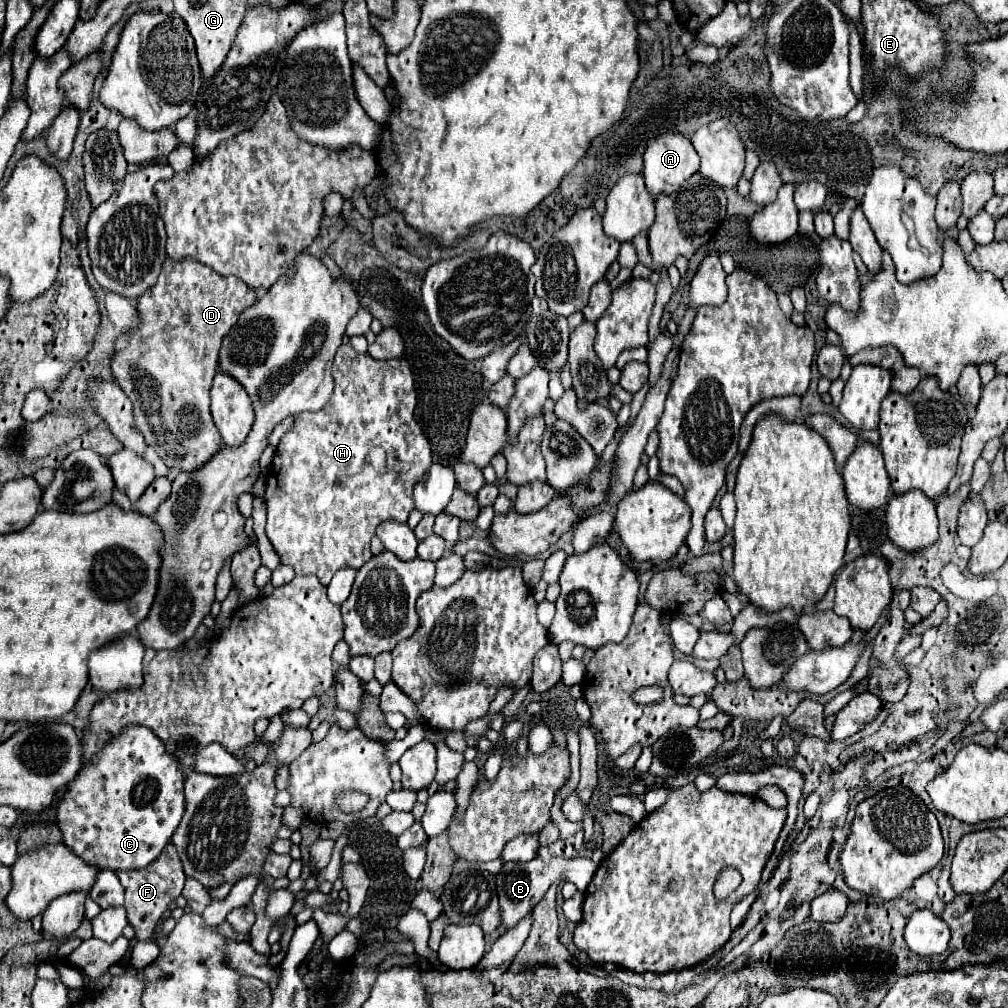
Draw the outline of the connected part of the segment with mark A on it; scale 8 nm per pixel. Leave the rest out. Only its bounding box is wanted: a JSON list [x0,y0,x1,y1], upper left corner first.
[644,134,698,198]

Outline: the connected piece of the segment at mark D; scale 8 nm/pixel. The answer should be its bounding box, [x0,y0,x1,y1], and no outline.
[110,258,258,472]

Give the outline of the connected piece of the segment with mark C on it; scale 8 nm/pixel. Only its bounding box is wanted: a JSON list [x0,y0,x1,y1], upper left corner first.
[56,726,184,870]

